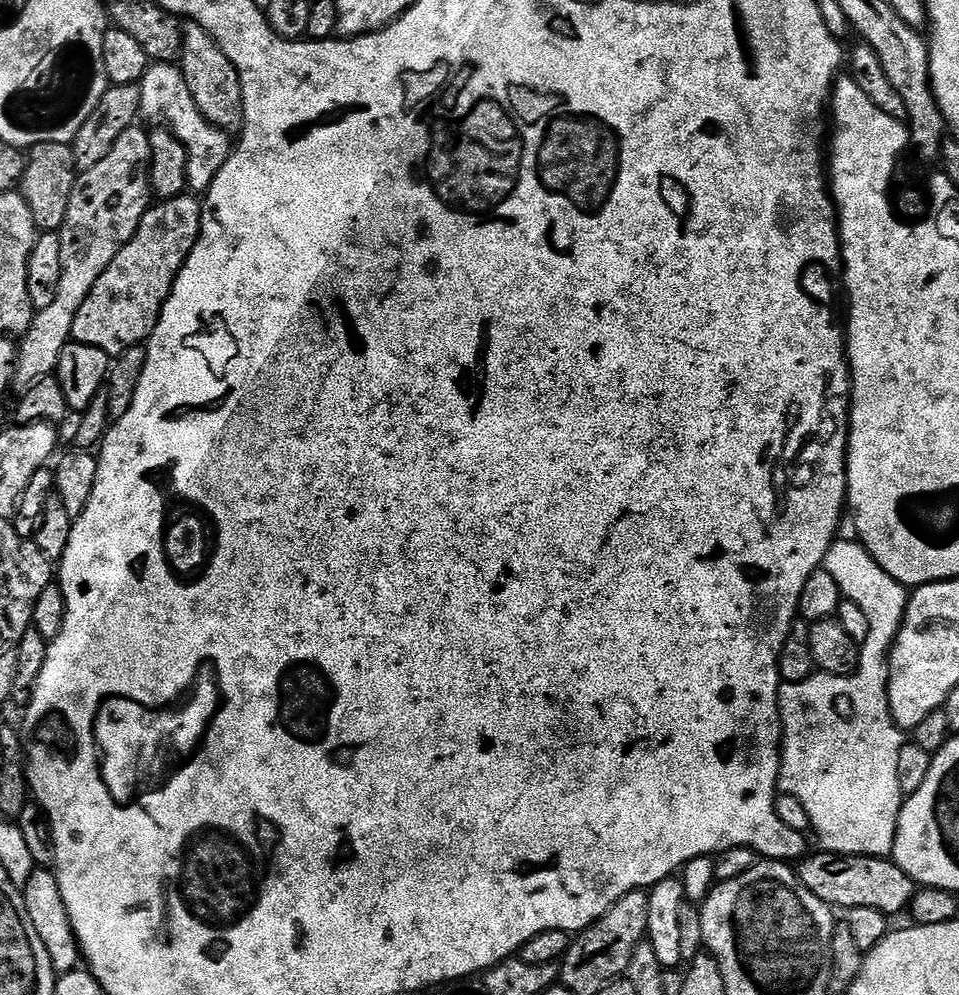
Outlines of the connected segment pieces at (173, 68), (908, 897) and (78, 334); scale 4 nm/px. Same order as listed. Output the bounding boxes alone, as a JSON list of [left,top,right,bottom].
[[139,63,234,194],[798,850,918,918],[72,195,202,358]]

